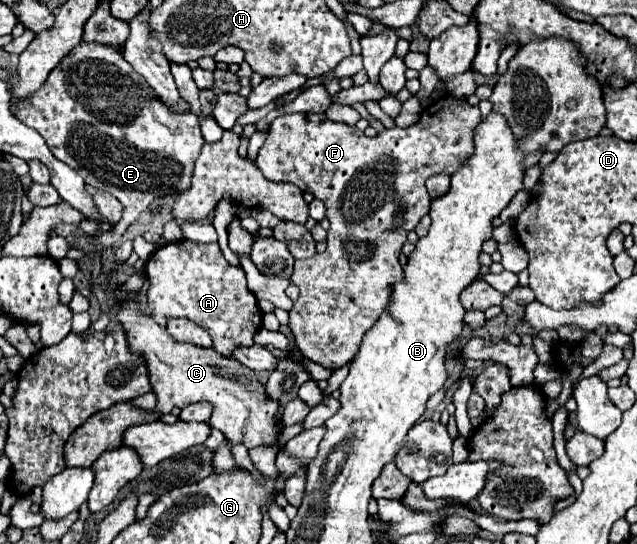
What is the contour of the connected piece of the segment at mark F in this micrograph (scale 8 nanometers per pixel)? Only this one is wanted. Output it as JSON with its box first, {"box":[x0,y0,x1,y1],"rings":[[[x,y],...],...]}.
{"box":[256,94,478,370],"rings":[[[450,94],[424,108],[418,122],[408,128],[386,128],[374,138],[368,138],[356,126],[332,122],[326,114],[316,112],[282,114],[272,122],[258,152],[256,166],[262,170],[264,178],[272,182],[292,182],[302,192],[310,192],[314,198],[322,200],[326,206],[326,218],[330,220],[328,248],[312,258],[296,260],[294,274],[290,278],[298,286],[300,298],[290,310],[288,326],[296,338],[298,350],[308,360],[314,360],[324,368],[338,370],[356,356],[364,332],[378,322],[390,302],[390,286],[402,280],[402,266],[398,258],[400,248],[406,242],[406,234],[414,230],[420,218],[430,210],[424,186],[426,178],[440,172],[452,174],[462,166],[470,152],[474,152],[472,134],[478,122],[478,106],[470,106],[466,100]]]}

